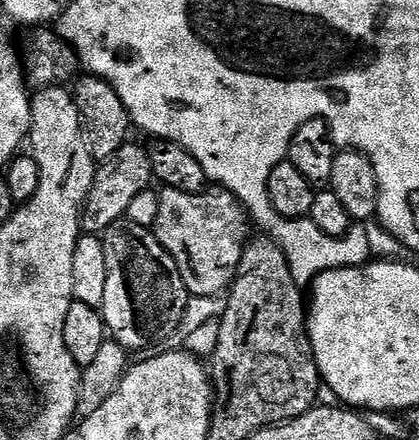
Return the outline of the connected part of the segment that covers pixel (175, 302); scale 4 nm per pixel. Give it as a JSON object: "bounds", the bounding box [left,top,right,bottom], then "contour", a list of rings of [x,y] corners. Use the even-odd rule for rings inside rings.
{"bounds":[99,218,191,350],"contour":[[[128,218],[111,225],[103,234],[103,239],[107,258],[107,291],[103,293],[99,311],[105,318],[108,335],[126,350],[149,348],[152,344],[163,343],[168,336],[176,334],[191,303],[187,286],[179,274],[179,266],[175,266],[175,258],[167,254],[165,247],[157,240],[156,232],[135,226]]]}

